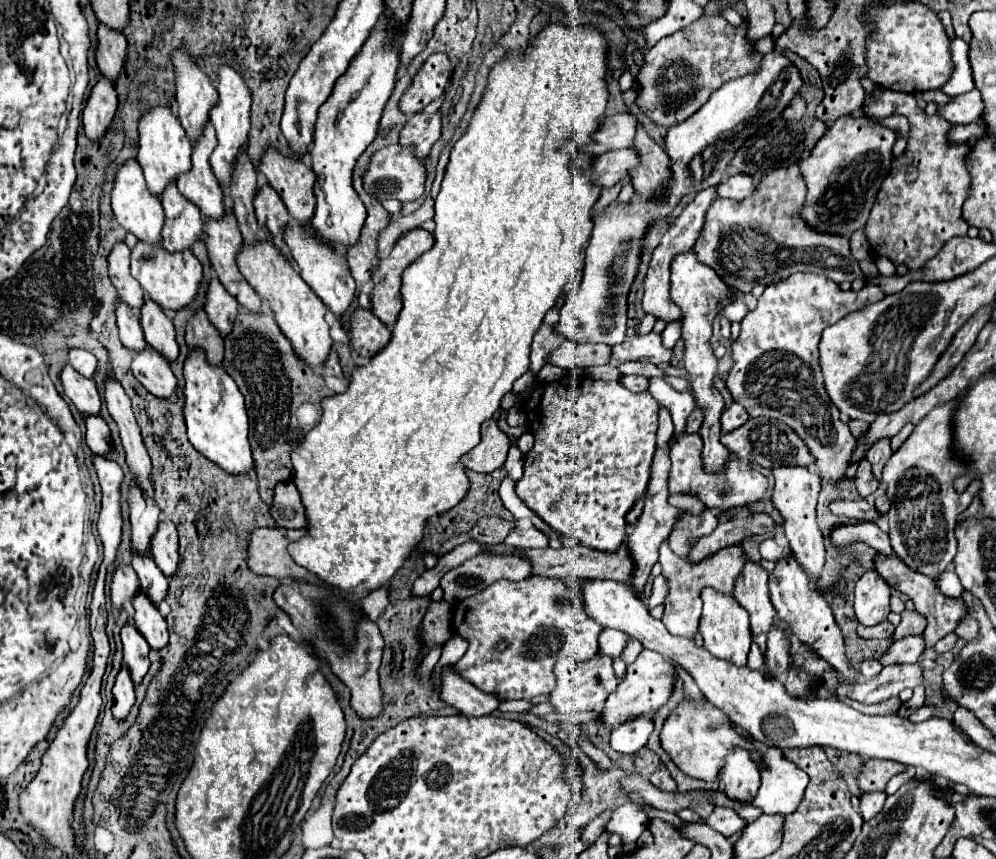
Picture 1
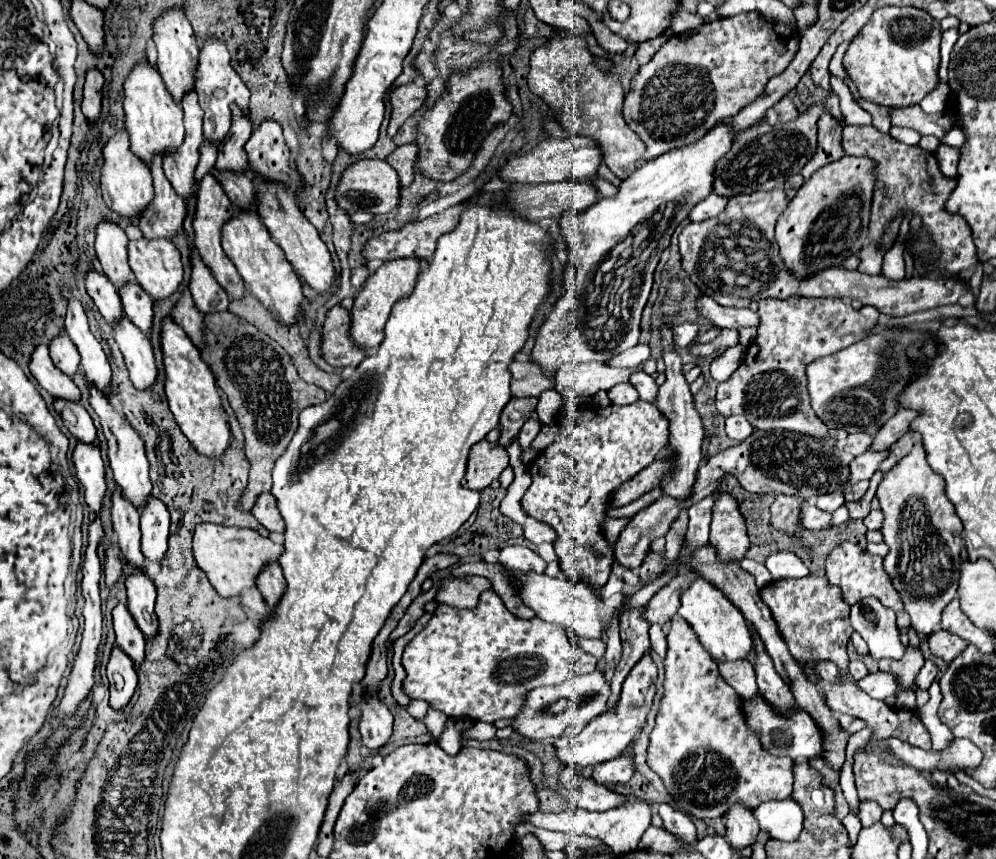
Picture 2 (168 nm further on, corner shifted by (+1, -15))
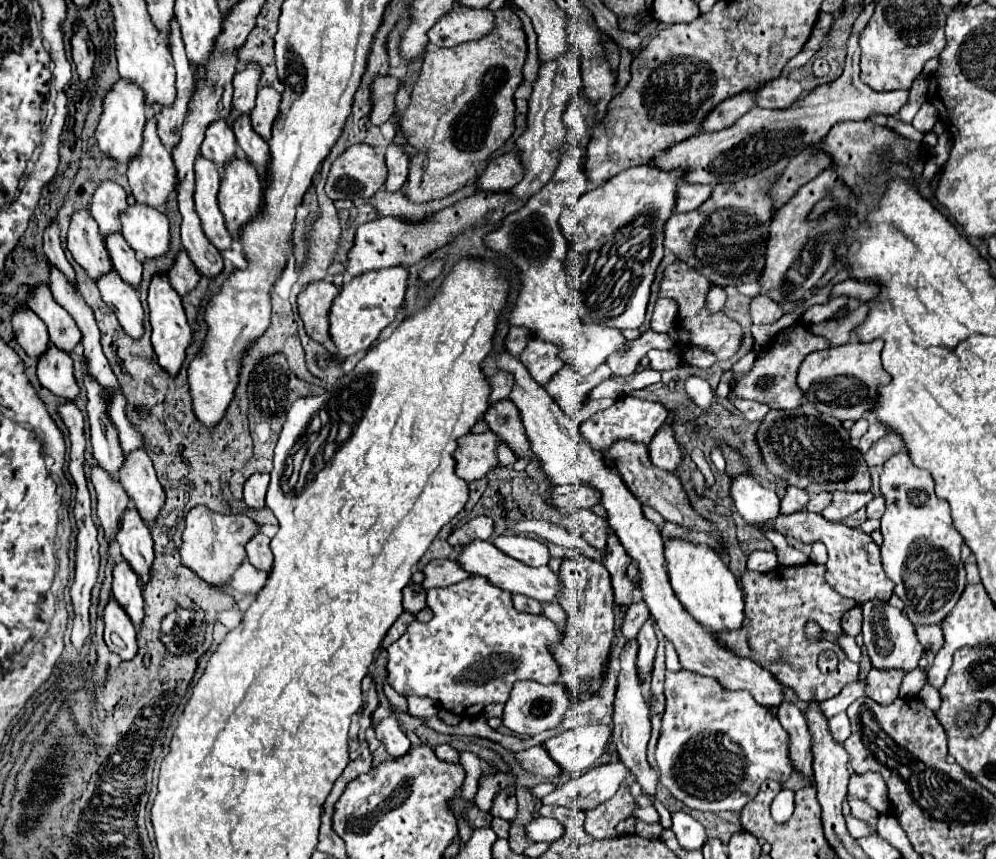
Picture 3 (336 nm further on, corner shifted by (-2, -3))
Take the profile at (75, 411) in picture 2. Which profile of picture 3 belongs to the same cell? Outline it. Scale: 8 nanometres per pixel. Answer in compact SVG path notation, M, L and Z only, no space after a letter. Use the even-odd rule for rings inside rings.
M49 344L47 352L39 356L37 378L41 386L49 388L55 396L63 400L75 400L79 394L79 386L73 378L73 360L55 344Z

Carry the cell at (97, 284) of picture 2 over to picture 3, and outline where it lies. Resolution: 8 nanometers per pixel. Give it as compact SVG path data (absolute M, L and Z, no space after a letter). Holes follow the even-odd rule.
M89 208L73 212L67 234L67 248L77 260L77 264L83 266L83 270L95 280L113 268L105 248L105 240Z

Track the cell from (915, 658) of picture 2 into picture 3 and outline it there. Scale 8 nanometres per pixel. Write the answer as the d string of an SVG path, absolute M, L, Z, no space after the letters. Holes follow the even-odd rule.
M871 670L867 674L867 698L875 700L877 704L891 704L897 694L899 694L899 686L901 686L903 674L897 670Z

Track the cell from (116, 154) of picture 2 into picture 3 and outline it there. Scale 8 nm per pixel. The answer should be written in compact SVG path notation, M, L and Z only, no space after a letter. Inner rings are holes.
M119 78L103 98L103 112L95 130L95 138L99 142L101 152L109 154L119 164L127 164L133 156L139 154L141 132L143 132L145 120L147 120L147 114L145 114L141 88L137 84L131 84L131 80Z

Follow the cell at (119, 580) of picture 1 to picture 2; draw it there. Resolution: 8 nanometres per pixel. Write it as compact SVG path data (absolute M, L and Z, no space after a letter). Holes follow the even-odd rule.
M112 546L108 548L106 552L106 564L104 564L104 576L106 576L106 586L108 588L114 588L116 582L124 576L124 570L122 570L122 562L120 562L120 548L118 546Z

